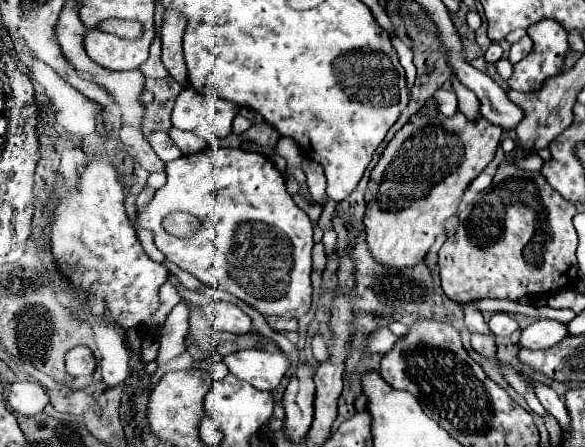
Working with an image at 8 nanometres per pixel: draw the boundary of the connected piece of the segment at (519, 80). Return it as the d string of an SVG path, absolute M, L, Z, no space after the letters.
M540 20L536 24L532 24L528 30L528 36L532 38L532 52L520 60L518 64L514 64L514 74L512 78L508 80L508 86L514 88L514 90L520 90L520 92L536 92L546 78L550 76L556 76L562 72L564 68L564 58L568 54L568 34L564 28L560 28L560 24L552 22L552 20Z

